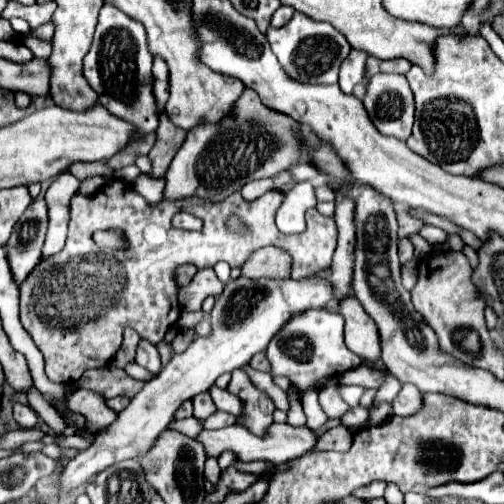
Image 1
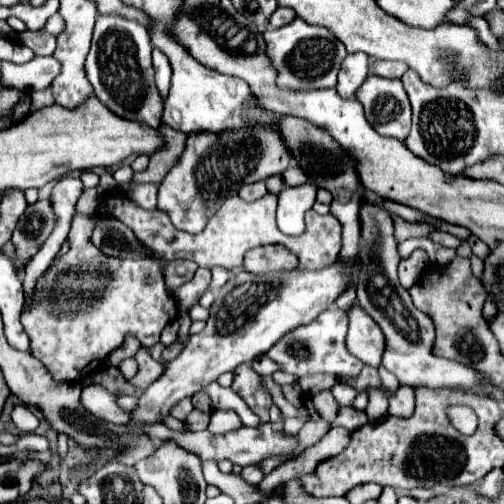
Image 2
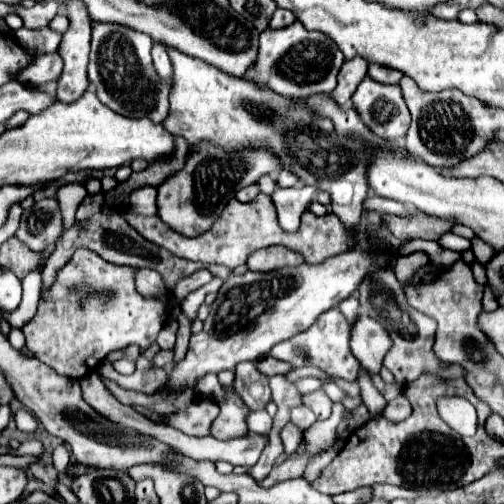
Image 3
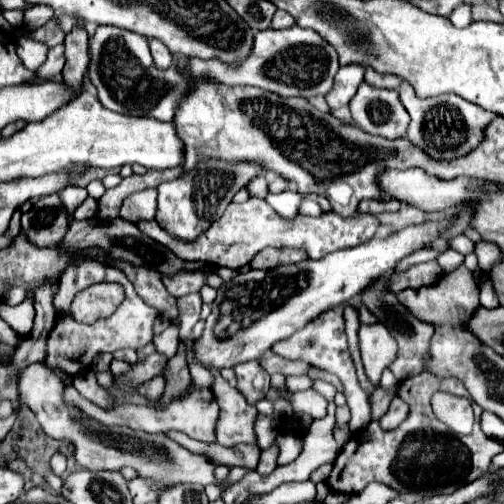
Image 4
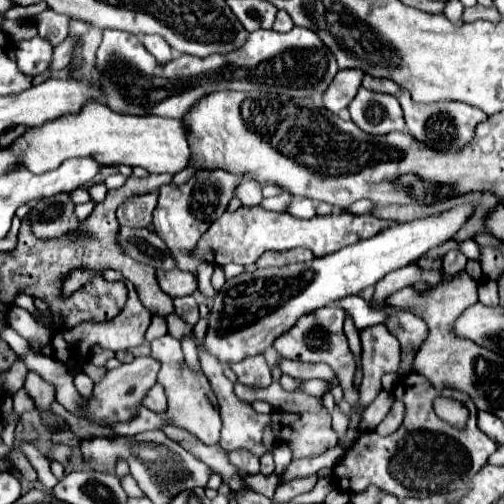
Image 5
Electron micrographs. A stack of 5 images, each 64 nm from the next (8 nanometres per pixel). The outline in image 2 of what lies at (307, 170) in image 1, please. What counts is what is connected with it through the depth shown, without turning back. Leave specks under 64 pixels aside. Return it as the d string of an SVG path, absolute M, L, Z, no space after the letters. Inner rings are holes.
M296 166L296 168L288 168L288 170L284 172L284 178L286 178L288 184L292 182L292 186L296 186L296 184L304 184L304 182L310 180L310 176L308 176L306 172L302 172L300 166Z

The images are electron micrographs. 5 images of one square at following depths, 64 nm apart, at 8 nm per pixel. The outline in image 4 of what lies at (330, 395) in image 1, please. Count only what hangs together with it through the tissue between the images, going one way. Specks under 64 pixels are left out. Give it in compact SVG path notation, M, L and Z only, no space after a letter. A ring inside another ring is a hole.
M304 390L304 392L292 392L290 394L294 412L306 412L312 418L324 418L326 416L326 408L328 408L328 400L318 394L316 390Z

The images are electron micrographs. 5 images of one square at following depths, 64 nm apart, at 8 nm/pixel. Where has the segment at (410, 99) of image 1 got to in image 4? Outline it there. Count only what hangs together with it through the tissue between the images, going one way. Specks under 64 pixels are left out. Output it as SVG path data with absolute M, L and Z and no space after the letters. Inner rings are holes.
M368 82L358 86L356 96L350 100L352 120L364 132L384 138L404 138L410 116L402 106L396 90L374 88Z

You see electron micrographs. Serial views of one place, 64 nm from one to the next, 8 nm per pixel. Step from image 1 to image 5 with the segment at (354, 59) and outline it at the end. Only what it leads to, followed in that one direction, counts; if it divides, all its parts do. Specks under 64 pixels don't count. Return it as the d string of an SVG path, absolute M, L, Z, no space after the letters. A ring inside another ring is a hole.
M346 68L340 70L336 74L336 80L332 80L332 88L328 88L328 92L324 92L324 104L330 112L340 112L342 108L346 108L352 98L356 96L360 82L362 82L364 72L360 72L358 68Z

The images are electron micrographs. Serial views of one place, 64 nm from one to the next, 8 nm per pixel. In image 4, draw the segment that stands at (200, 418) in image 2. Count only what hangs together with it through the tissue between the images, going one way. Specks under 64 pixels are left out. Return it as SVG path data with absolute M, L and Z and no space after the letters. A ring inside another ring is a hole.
M68 386L68 388L64 390L64 400L66 400L68 404L76 406L76 408L86 415L106 424L108 427L128 426L134 428L134 430L144 430L144 432L180 430L180 432L188 434L190 438L196 438L196 440L200 440L200 442L214 442L214 440L216 440L216 438L214 438L214 426L216 426L216 420L218 420L218 404L216 404L212 392L208 392L208 390L194 390L194 388L190 388L190 394L188 394L188 396L180 398L180 400L174 400L172 404L168 404L164 409L116 402L114 409L110 411L105 411L81 397L79 394L74 386Z

